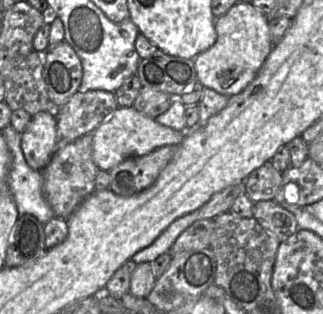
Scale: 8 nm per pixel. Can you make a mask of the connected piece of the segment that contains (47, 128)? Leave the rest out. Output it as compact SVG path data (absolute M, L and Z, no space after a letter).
M48 112L32 116L21 134L21 149L26 162L34 170L42 171L51 161L56 146L56 119Z

